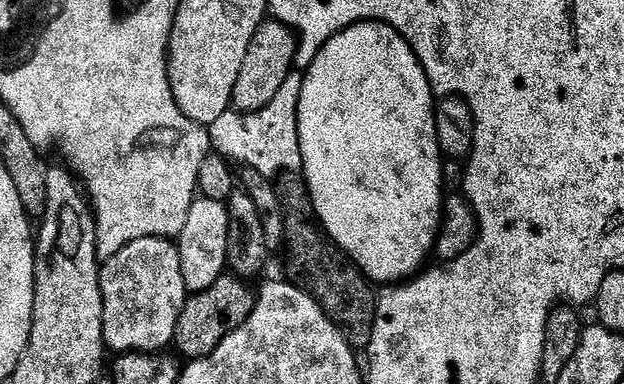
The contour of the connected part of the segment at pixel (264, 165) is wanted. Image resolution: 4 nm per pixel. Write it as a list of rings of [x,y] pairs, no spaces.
[[[292,70],[284,81],[280,83],[272,99],[255,112],[241,114],[234,109],[227,110],[223,115],[214,119],[208,126],[208,133],[212,150],[222,158],[230,162],[237,161],[239,165],[258,171],[265,178],[274,178],[273,175],[283,171],[291,170],[296,172],[301,165],[301,158],[297,151],[298,131],[297,131],[297,101],[298,92],[301,87],[303,75],[300,70]]]

